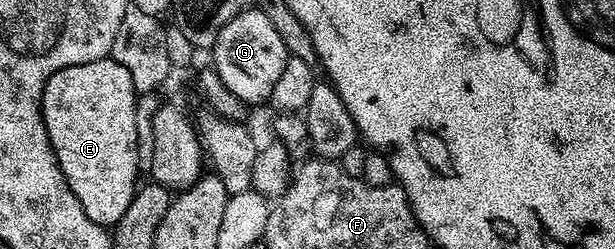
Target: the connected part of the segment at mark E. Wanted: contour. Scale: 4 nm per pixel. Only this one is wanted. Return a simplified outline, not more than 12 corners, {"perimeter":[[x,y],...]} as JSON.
{"perimeter":[[111,58],[51,74],[41,113],[79,206],[139,187],[138,95]]}

